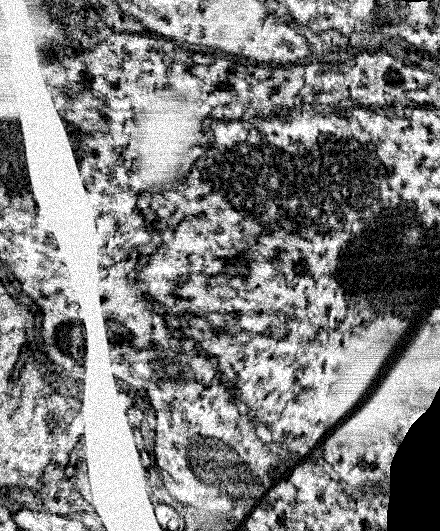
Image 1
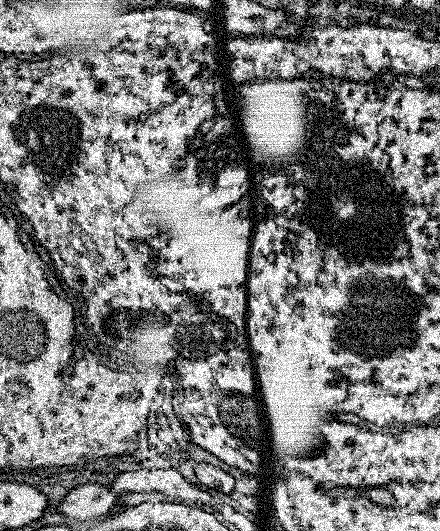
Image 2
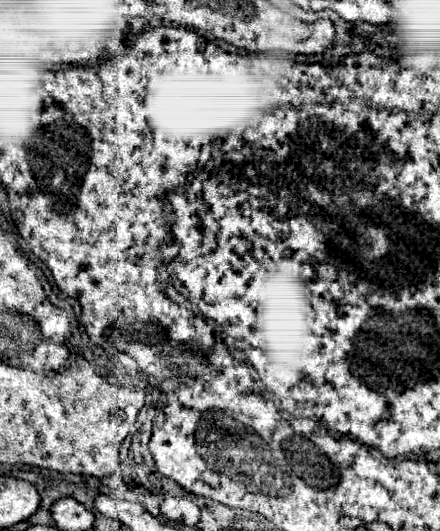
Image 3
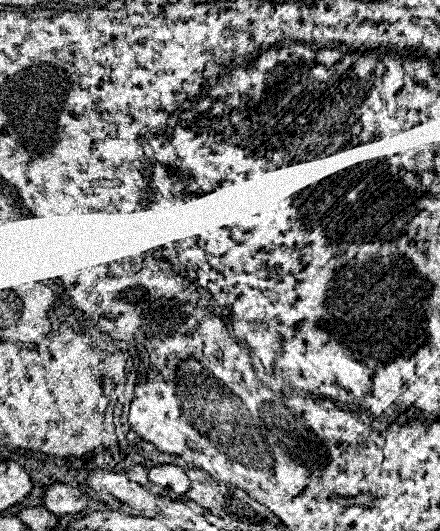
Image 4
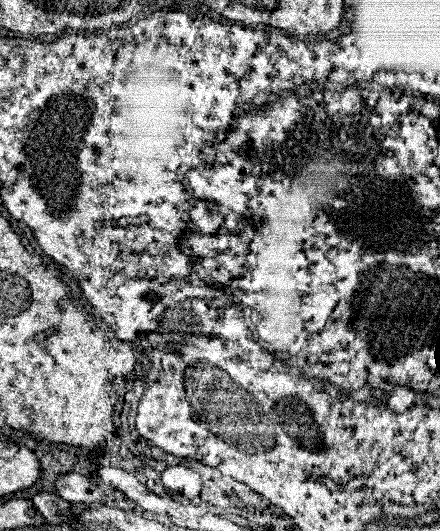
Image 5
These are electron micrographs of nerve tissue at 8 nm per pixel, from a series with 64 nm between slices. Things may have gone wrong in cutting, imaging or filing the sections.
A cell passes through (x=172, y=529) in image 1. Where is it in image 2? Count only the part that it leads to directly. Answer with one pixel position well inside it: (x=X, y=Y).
(x=211, y=478)

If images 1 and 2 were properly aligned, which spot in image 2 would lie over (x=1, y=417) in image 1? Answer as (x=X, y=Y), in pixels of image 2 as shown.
(x=67, y=408)

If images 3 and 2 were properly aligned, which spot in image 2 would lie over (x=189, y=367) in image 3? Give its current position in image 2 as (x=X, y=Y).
(x=198, y=345)

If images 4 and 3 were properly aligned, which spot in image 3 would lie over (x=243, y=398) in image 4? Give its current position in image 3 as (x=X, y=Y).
(x=262, y=432)

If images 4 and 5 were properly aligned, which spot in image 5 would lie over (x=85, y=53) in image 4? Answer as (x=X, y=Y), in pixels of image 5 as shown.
(x=105, y=77)

